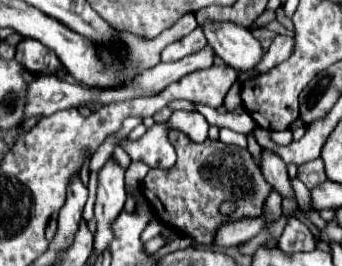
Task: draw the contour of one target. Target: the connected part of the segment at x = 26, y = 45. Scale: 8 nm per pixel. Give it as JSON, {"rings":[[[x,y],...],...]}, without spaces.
{"rings":[[[24,39],[18,45],[16,51],[18,63],[22,63],[24,69],[28,69],[34,75],[56,75],[62,69],[62,63],[58,63],[58,57],[48,47],[42,47],[36,39]]]}

